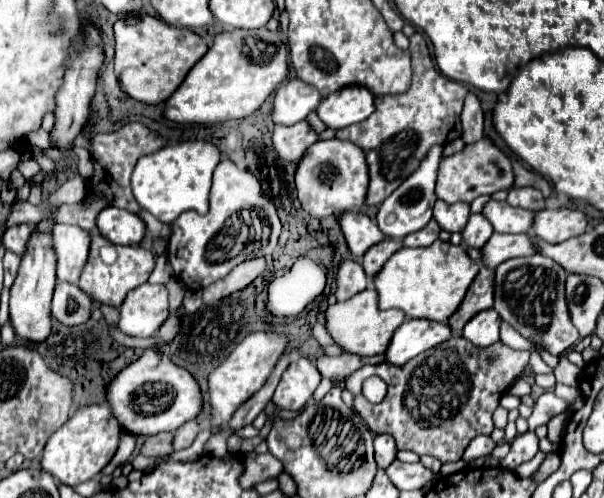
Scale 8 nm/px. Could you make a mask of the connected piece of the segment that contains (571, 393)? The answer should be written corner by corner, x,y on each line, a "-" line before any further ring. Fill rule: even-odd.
556,384
556,390
554,390
554,392
556,392
556,396
558,396
558,398
562,398
562,400
566,400
566,402
568,402
568,410
572,412
572,400
580,396
580,390
578,390
578,388
570,388
570,386

